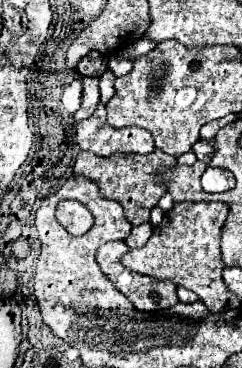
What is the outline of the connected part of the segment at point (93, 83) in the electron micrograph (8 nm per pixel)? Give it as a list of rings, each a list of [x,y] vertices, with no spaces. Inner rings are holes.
[[[84,76],[84,78],[82,78],[84,94],[82,94],[82,106],[80,106],[80,108],[76,110],[76,114],[74,114],[74,120],[76,120],[76,122],[80,122],[80,120],[88,118],[88,116],[96,110],[98,102],[100,102],[98,80],[100,80],[100,78],[88,78],[88,76]]]

